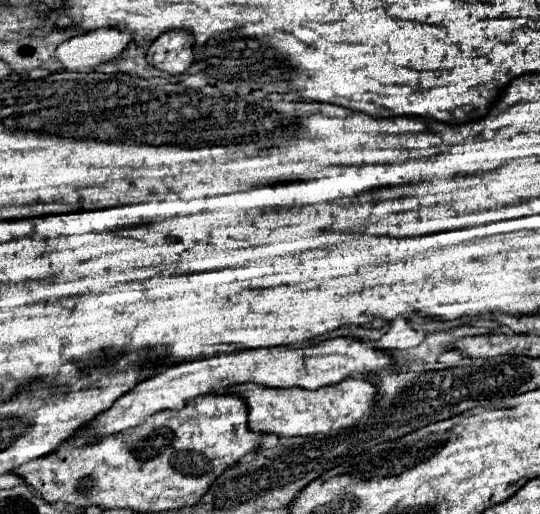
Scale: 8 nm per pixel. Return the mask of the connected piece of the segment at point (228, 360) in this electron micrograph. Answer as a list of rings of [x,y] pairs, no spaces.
[[[337,337],[323,341],[313,347],[271,347],[271,349],[245,349],[239,353],[217,355],[211,359],[179,363],[175,367],[165,369],[163,373],[149,377],[135,385],[131,393],[125,393],[115,401],[115,405],[103,413],[99,413],[87,427],[85,433],[93,433],[97,437],[107,437],[129,427],[135,427],[145,417],[155,415],[165,409],[183,409],[189,399],[199,395],[215,395],[225,393],[225,389],[239,383],[257,383],[263,387],[301,387],[301,389],[319,389],[325,385],[335,385],[345,377],[355,377],[357,373],[369,373],[375,369],[387,369],[391,357],[385,351],[367,347],[365,343],[351,337]]]

